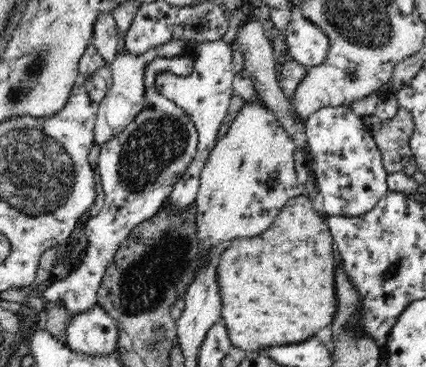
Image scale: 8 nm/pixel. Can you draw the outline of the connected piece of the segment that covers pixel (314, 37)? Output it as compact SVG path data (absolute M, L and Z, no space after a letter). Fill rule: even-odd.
M295 16L285 32L288 52L294 60L306 67L314 67L326 61L330 38L308 19Z

